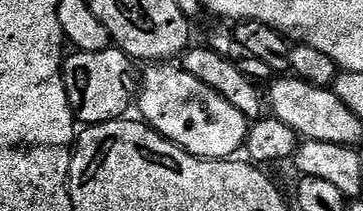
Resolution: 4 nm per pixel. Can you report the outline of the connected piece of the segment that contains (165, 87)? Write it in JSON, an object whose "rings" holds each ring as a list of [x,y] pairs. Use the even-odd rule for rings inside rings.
{"rings":[[[161,61],[146,67],[149,68],[145,76],[139,79],[140,118],[158,135],[171,140],[197,159],[232,160],[236,156],[233,154],[246,146],[251,123],[243,113],[239,113],[239,109],[235,109],[235,105],[231,105],[231,101],[203,85],[203,81],[191,77],[191,73],[179,65]]]}

